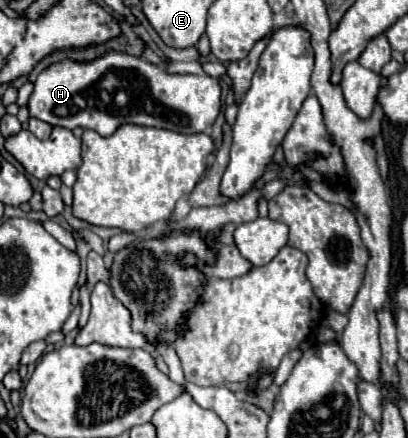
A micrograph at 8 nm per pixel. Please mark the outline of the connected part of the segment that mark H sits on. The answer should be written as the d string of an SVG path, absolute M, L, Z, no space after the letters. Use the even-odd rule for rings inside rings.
M105 51L93 61L63 59L35 79L29 113L53 127L83 127L109 137L123 123L159 127L177 133L203 133L221 111L221 87L215 77L169 73L141 57Z

